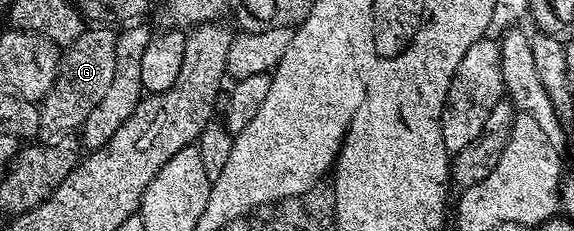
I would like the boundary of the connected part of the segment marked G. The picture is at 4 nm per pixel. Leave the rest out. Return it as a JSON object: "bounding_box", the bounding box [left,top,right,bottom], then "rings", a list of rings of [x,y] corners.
{"bounding_box":[39,27,117,138],"rings":[[[87,27],[73,44],[62,50],[53,87],[49,87],[39,105],[39,133],[44,138],[74,134],[85,123],[89,111],[101,103],[117,67],[116,36],[116,30],[111,27]]]}

